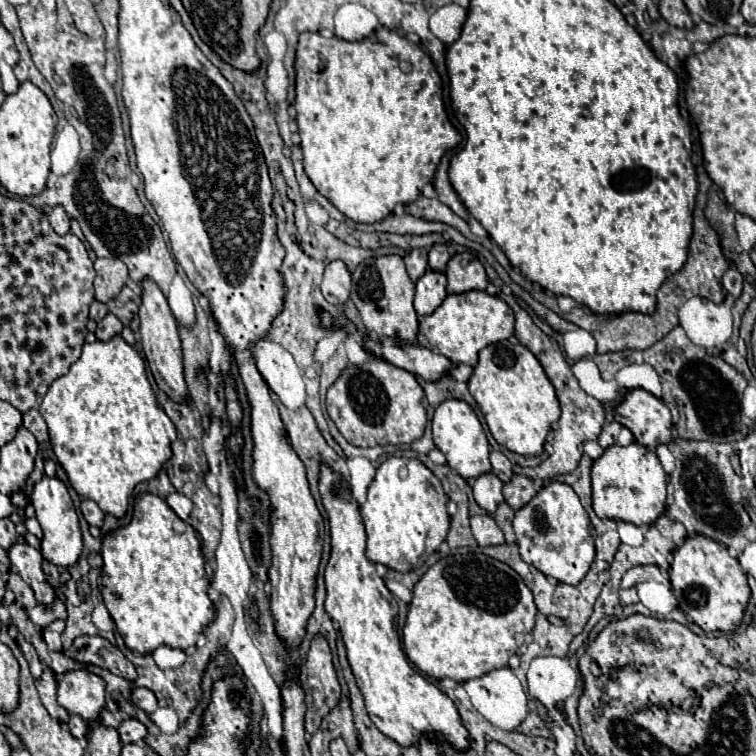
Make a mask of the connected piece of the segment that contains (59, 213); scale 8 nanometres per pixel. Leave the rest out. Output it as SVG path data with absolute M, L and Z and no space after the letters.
M54 206L50 210L50 226L58 236L66 236L70 232L70 218L64 214L64 210L60 210L60 206Z

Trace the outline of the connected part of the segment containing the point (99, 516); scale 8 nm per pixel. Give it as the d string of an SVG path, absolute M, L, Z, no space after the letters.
M82 500L80 510L82 510L84 520L86 520L90 526L98 526L98 528L102 526L102 522L104 522L104 512L100 510L100 506L98 506L96 502L92 502L92 500Z

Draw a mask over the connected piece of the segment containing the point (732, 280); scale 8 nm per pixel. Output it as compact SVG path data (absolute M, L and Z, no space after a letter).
M730 266L728 272L722 276L722 286L732 298L738 298L742 294L742 276L734 266Z

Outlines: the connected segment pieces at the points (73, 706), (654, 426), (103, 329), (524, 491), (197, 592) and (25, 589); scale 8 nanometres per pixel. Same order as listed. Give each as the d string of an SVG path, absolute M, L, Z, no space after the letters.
M72 670L62 674L62 678L58 680L58 704L86 722L98 720L100 712L104 710L104 680L86 670Z
M628 390L624 402L614 408L614 414L616 420L634 434L636 442L650 450L674 440L668 406L646 390Z
M106 314L100 322L98 322L98 328L96 328L96 338L98 340L102 340L102 342L108 342L112 336L116 336L116 334L120 334L122 332L122 322L114 316L114 314Z
M514 474L512 480L510 480L508 484L504 484L504 498L506 498L506 502L510 504L512 510L520 510L520 508L526 506L534 496L536 496L534 482L528 480L526 476Z
M148 492L140 494L134 506L132 522L128 526L112 530L102 538L100 556L104 560L104 574L100 576L102 602L108 608L120 636L124 638L124 644L130 650L140 654L152 654L158 646L170 646L178 650L188 650L196 646L198 636L216 618L216 608L208 596L210 580L204 570L200 540L191 525L176 517L166 500Z
M10 572L6 586L14 592L16 602L18 602L18 604L24 604L24 608L34 608L34 606L38 604L36 598L34 598L34 594L32 594L32 588L30 588L20 576L16 576L14 572Z

